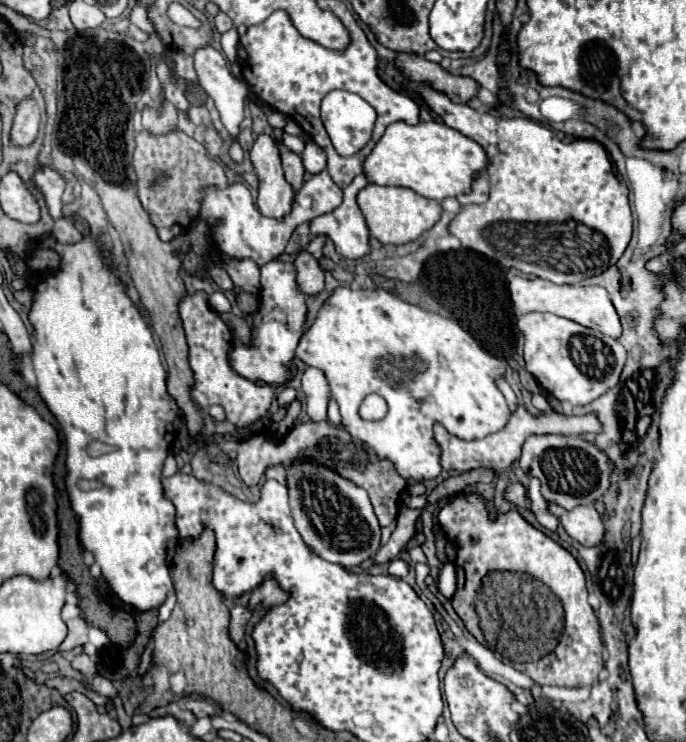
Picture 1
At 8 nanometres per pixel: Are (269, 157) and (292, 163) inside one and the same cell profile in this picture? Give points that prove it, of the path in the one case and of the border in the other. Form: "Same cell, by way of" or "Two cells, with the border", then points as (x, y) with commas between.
Two cells, with the border (281, 148), (281, 163), (285, 174), (285, 179), (286, 182), (288, 182), (288, 184), (292, 186), (292, 190), (295, 193)

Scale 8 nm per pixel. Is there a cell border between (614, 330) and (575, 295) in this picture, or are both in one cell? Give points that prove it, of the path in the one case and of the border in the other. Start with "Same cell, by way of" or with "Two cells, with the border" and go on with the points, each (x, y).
Same cell, by way of (592, 312)

